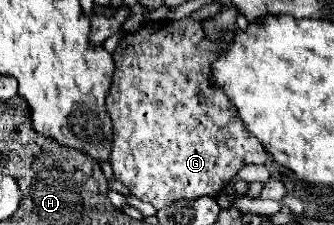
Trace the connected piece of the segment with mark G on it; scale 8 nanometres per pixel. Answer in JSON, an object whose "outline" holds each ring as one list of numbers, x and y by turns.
{"outline":[[192,17,180,21,148,21,138,31,126,33,112,53,116,71,106,95,106,109,112,119,112,151,110,165,114,177,122,181,132,195,152,203,156,209,178,199,198,199,204,195,216,197,228,181,248,163,264,165,268,155,258,139,254,139,240,121,228,97,210,87,210,65,222,51,224,41,230,41,234,31,228,31,222,41,210,43,202,31,202,23]]}

